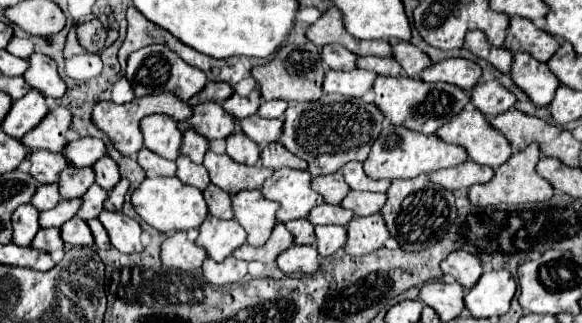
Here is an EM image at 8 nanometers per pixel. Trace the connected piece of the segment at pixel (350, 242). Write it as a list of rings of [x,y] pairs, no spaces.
[[[371,214],[371,216],[365,216],[365,218],[355,216],[347,224],[345,250],[353,256],[369,254],[369,252],[383,248],[385,242],[389,240],[389,236],[391,234],[389,234],[381,214]]]

